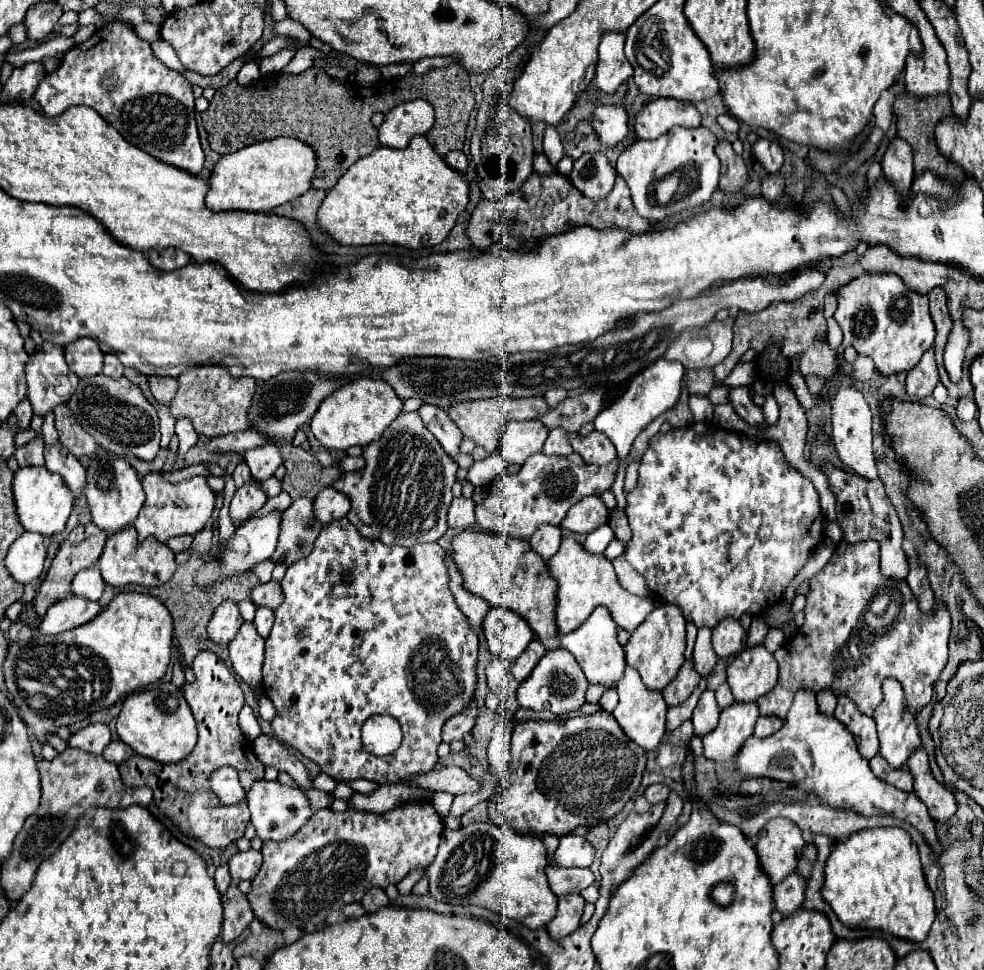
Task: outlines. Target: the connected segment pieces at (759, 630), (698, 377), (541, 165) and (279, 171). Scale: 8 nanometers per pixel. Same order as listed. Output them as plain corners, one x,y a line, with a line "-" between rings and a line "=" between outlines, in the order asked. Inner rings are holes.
760,616
752,618
750,630
748,630
748,646
752,646
752,644
762,644
762,640
764,640
766,632
768,632
766,622
764,622
=
708,368
706,370
686,370
684,380
686,380
690,394
708,396
708,392
714,388
714,376
=
534,152
532,162
534,162
534,164
532,164
534,172
540,172
540,174
550,174
550,172
554,172
554,168
552,168
552,164
550,164
550,160
546,158
544,152
=
274,138
238,152
222,156
212,170
212,182
206,196
206,206
214,212
220,210
244,210
244,212
270,212
272,208
286,204
312,188
316,176
316,152
312,146
296,138

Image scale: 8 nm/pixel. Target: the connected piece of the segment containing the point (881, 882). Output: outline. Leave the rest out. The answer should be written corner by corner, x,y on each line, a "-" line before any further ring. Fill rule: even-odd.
870,828
850,834
848,838
836,842
828,862
826,862
826,882
822,888
824,900
832,906
840,922
850,928
872,928
886,930
894,936
922,942
936,918
936,906
932,904
932,890
924,882
924,870
918,856
916,842
902,828

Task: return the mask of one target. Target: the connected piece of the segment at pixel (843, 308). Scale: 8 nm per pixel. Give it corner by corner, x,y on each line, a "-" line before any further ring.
862,274
836,292
838,308
834,320
842,328
842,348
852,346
858,354
870,356
884,376
912,370
922,354
934,344
934,322
928,312
928,298
912,292
896,274

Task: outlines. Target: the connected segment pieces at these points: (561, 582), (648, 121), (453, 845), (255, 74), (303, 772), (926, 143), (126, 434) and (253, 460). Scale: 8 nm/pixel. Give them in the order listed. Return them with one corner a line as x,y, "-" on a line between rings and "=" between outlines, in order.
574,536
564,538
560,550
546,564
548,564
548,572
558,582
558,590
556,590
558,634
568,634
568,632
576,630
590,616
590,612
596,606
606,606
610,610
614,622
628,632
636,630
636,626
642,624
644,618
654,610
652,598
642,598
642,596
630,594
616,578
612,562
606,560
606,556
602,556
602,554
590,554
580,542
576,542
=
654,98
634,120
634,130
638,138
652,140
666,134
674,126
698,128
702,126
702,116
690,102
680,102
672,98
=
472,822
458,830
444,830
436,860
428,868
430,894
436,900
448,904
476,904
490,908
508,918
520,920
528,928
544,928
552,916
556,916
558,898
550,890
544,874
546,868
546,848
534,836
520,836
510,828
502,828
490,822
=
248,62
242,66
242,70
238,72
236,80
240,84
250,84
252,80
258,80
260,78
260,70
258,70
258,62
=
262,734
252,742
252,746
264,766
274,766
276,770
288,772
300,788
314,788
314,780
304,764
280,740
270,734
=
902,94
894,102
894,112
896,112
896,118
898,118
898,136
912,146
912,152
914,152
914,172
918,176
922,172
932,172
938,178
956,180
956,184
960,186
966,174
956,164
950,164
944,158
940,158
940,152
938,152
938,146
936,146
936,136
934,136
936,126
942,122
944,116
948,116
952,112
950,98
948,96
938,96
938,98
928,98
928,100
916,100
910,94
=
104,374
82,378
68,408
76,414
78,424
104,448
120,456
138,456
154,460
160,450
160,422
156,408
144,398
138,386
126,376
114,380
=
266,444
244,452
244,462
250,466
250,472
258,480
270,478
282,464
282,452
276,444

